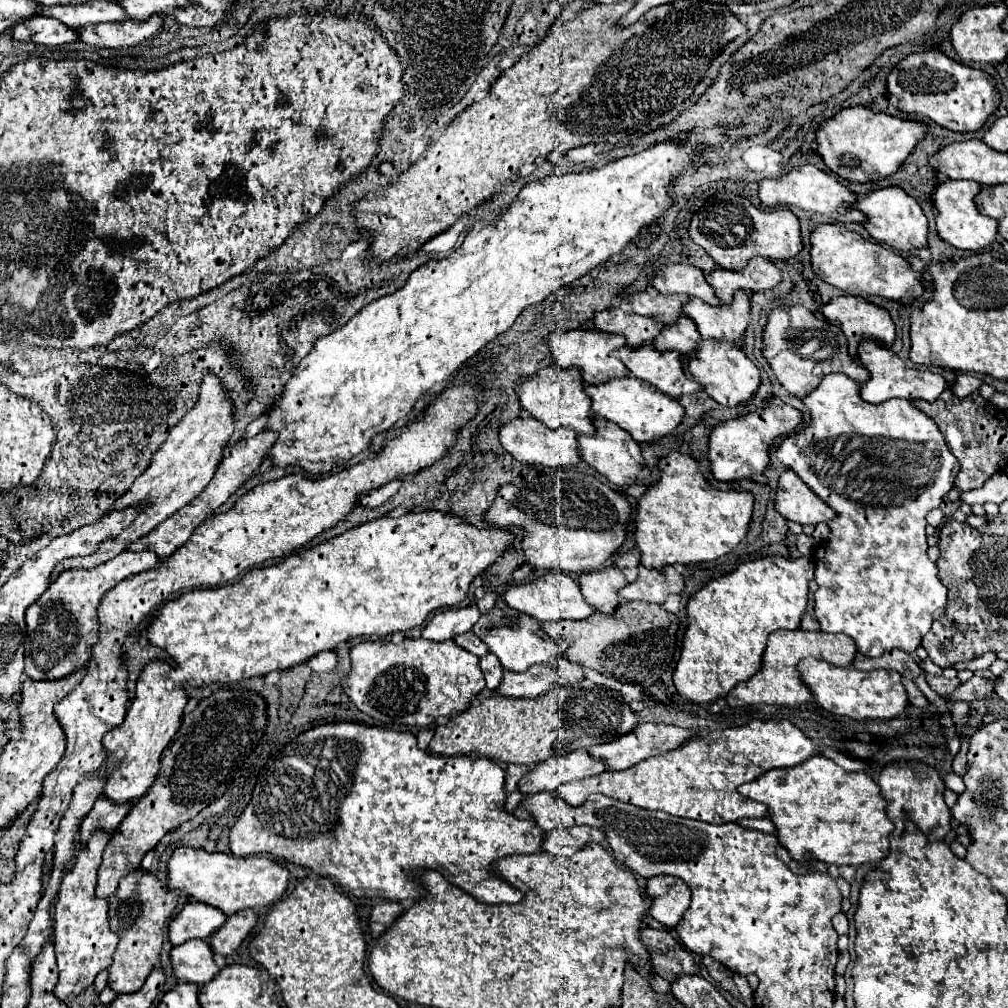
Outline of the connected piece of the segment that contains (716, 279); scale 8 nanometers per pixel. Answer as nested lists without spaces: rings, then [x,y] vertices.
[[[754,257],[742,271],[716,269],[706,275],[706,281],[716,289],[716,297],[722,303],[730,303],[736,291],[746,291],[752,295],[754,291],[768,291],[776,287],[782,281],[782,273],[778,273],[778,267],[772,261]]]

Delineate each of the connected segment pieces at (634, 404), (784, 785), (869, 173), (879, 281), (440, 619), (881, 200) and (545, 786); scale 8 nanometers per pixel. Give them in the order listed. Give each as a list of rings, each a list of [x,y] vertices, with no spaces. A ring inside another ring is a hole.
[[[636,377],[610,379],[600,385],[586,385],[586,393],[592,399],[592,411],[628,431],[636,443],[652,443],[670,435],[684,417],[684,407],[676,399],[664,395],[650,383]]]
[[[812,757],[800,765],[766,771],[758,779],[738,787],[744,797],[768,805],[778,829],[778,841],[796,861],[818,857],[836,865],[864,865],[888,857],[892,821],[886,815],[886,799],[868,773],[848,773],[830,759]]]
[[[848,107],[836,117],[822,123],[816,133],[818,153],[830,171],[856,183],[870,183],[894,175],[898,167],[908,159],[910,151],[926,135],[926,123],[898,119],[888,113],[876,113],[870,107]]]
[[[818,225],[810,235],[810,243],[814,273],[822,281],[842,289],[844,293],[880,295],[892,301],[902,301],[904,297],[916,299],[924,293],[922,279],[916,277],[916,273],[904,257],[878,243],[870,243],[862,235],[848,231],[842,225]]]
[[[476,605],[458,607],[458,609],[446,609],[438,611],[430,623],[424,627],[422,637],[430,641],[446,641],[454,639],[456,635],[462,635],[474,627],[474,623],[480,619],[480,609]]]
[[[886,187],[878,189],[874,193],[868,193],[868,197],[856,201],[856,209],[860,209],[868,221],[864,223],[866,231],[878,241],[884,243],[896,251],[916,251],[928,247],[928,221],[918,201],[914,201],[906,191],[898,187]]]
[[[578,749],[568,755],[552,757],[534,765],[534,769],[520,779],[518,789],[522,793],[542,793],[542,791],[556,791],[562,783],[578,781],[594,775],[602,775],[606,763],[602,759],[594,759],[588,749]]]

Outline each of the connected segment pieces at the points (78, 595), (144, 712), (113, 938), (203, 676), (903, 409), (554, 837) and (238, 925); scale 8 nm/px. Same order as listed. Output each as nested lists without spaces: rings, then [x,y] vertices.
[[[124,551],[94,569],[64,569],[62,575],[58,575],[58,581],[52,581],[40,599],[26,609],[26,675],[34,681],[52,681],[84,667],[98,641],[98,603],[106,591],[118,581],[158,565],[160,559],[152,551]]]
[[[154,659],[148,665],[144,665],[136,681],[136,695],[124,717],[124,723],[110,729],[108,735],[102,739],[108,751],[108,761],[104,767],[110,773],[104,787],[104,795],[116,803],[140,799],[152,787],[160,771],[160,755],[166,749],[166,745],[170,745],[172,737],[182,725],[188,693],[176,679],[174,671],[176,669],[162,659]]]
[[[98,831],[98,835],[90,837],[90,843],[80,847],[72,869],[66,873],[60,885],[54,907],[54,953],[60,969],[60,981],[54,993],[62,1001],[66,1001],[68,995],[80,995],[88,985],[92,985],[96,975],[110,967],[112,955],[118,947],[118,935],[110,931],[108,899],[100,899],[96,895],[96,871],[110,837],[112,833],[108,831]]]
[[[408,511],[400,517],[384,515],[312,549],[294,553],[278,565],[254,567],[232,585],[194,589],[168,601],[144,637],[166,649],[178,663],[184,679],[198,687],[266,675],[274,669],[290,669],[352,637],[410,631],[422,625],[432,611],[454,607],[466,597],[472,579],[488,569],[512,541],[514,533],[506,529],[478,529],[466,523],[466,519],[446,515],[444,511]]]
[[[830,373],[830,375],[826,375],[822,379],[822,383],[818,385],[818,389],[814,389],[810,395],[804,397],[804,403],[806,403],[806,407],[812,413],[812,423],[806,429],[802,429],[800,433],[790,435],[788,439],[784,439],[782,445],[778,447],[776,455],[820,499],[824,499],[838,513],[838,517],[828,523],[830,529],[832,529],[830,541],[824,543],[824,545],[820,545],[814,551],[814,557],[812,557],[814,563],[816,563],[816,577],[814,579],[818,583],[818,591],[814,593],[814,613],[816,613],[816,619],[820,623],[820,629],[826,631],[826,633],[846,633],[846,635],[850,635],[856,641],[858,651],[864,653],[866,657],[878,657],[878,655],[882,655],[888,649],[902,649],[906,653],[914,653],[920,647],[922,635],[930,631],[932,613],[936,609],[944,607],[946,601],[948,601],[948,597],[946,597],[948,591],[946,591],[946,587],[938,579],[938,569],[936,569],[936,565],[926,555],[928,545],[926,545],[926,531],[924,529],[926,529],[926,515],[934,507],[940,507],[944,495],[954,485],[954,477],[958,475],[958,469],[960,469],[958,459],[950,453],[950,449],[946,445],[946,439],[942,437],[942,433],[936,427],[936,423],[926,413],[922,413],[918,407],[914,407],[912,401],[906,401],[906,399],[890,399],[890,401],[884,401],[884,403],[878,403],[878,405],[866,403],[860,397],[860,385],[856,381],[852,381],[850,377],[842,375],[842,373]]]
[[[572,827],[572,829],[554,829],[550,833],[546,833],[544,839],[544,849],[554,853],[554,855],[562,855],[562,857],[570,857],[574,853],[578,853],[586,843],[590,843],[590,827]]]
[[[248,909],[230,915],[226,925],[222,925],[216,931],[216,935],[210,937],[210,947],[216,953],[232,955],[240,947],[240,943],[254,931],[256,923],[258,923],[258,915]]]

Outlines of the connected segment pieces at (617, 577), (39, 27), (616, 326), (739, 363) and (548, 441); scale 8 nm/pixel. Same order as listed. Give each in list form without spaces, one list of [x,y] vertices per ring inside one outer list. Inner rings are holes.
[[[606,567],[600,571],[582,573],[578,579],[584,599],[602,613],[614,613],[622,603],[618,591],[628,583],[618,567]]]
[[[42,15],[32,17],[24,23],[18,23],[12,29],[12,35],[18,41],[32,41],[40,45],[68,45],[68,43],[80,41],[76,29],[70,29],[64,23],[58,23],[58,19],[50,19]]]
[[[610,307],[606,311],[596,313],[594,325],[600,331],[624,335],[626,345],[630,347],[642,347],[644,343],[650,343],[664,329],[660,321],[654,321],[650,317],[640,317],[634,313],[624,313],[618,307]]]
[[[700,341],[700,349],[692,355],[684,355],[682,361],[688,367],[688,373],[704,387],[704,391],[724,407],[746,405],[752,401],[760,387],[760,371],[758,367],[744,355],[744,351],[736,345],[720,341]]]
[[[516,419],[500,429],[502,447],[518,461],[544,467],[576,467],[582,459],[578,455],[578,437],[570,429],[550,429],[536,419]]]

